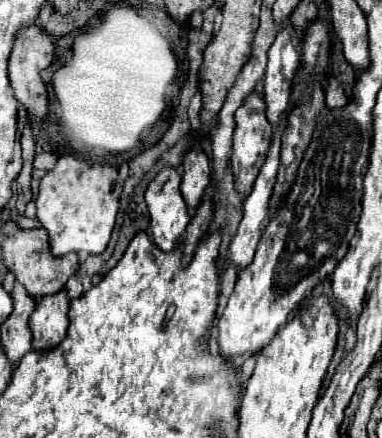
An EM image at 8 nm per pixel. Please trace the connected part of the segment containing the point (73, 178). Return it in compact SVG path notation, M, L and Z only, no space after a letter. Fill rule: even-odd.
M65 155L59 157L55 169L51 169L39 185L37 195L37 219L49 231L49 243L53 255L67 253L101 253L105 251L115 219L119 213L119 199L123 183L119 181L119 169L115 165L89 163L85 159Z

